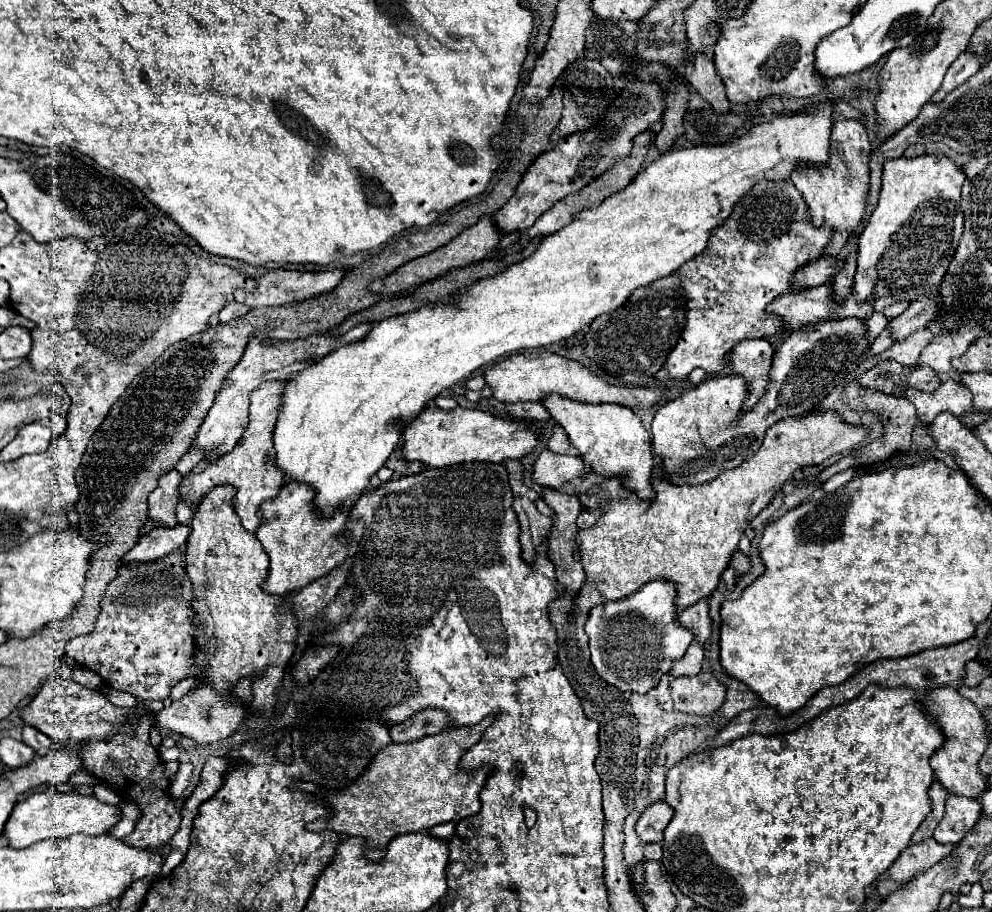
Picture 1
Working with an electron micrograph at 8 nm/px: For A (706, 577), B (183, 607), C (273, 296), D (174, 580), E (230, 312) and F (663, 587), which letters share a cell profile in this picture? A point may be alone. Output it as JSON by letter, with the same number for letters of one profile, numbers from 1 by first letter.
{"A":1,"B":2,"C":3,"D":2,"E":4,"F":5}

